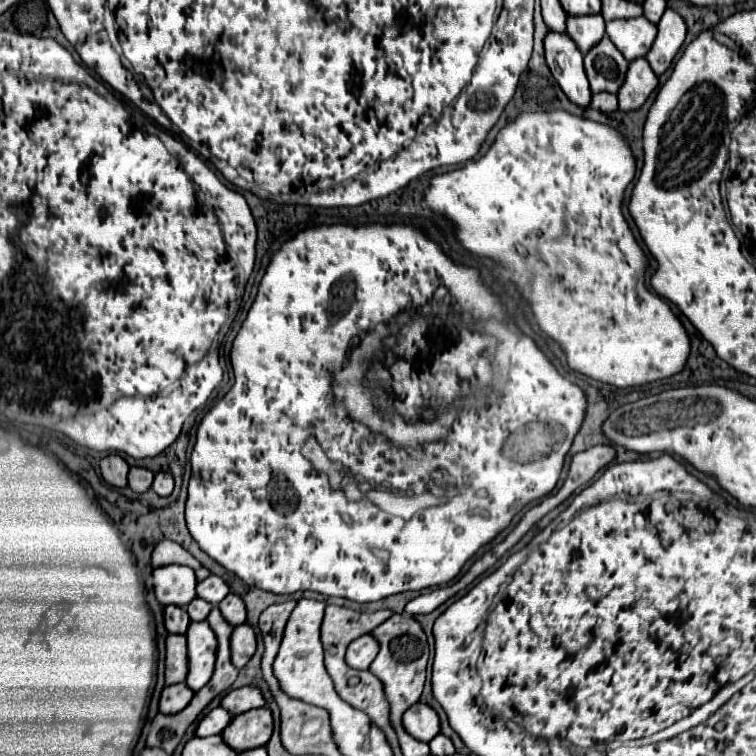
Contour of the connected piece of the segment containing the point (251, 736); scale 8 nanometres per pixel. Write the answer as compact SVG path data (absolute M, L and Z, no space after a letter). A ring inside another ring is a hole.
M268 707L250 709L242 715L236 715L232 723L222 731L222 739L234 751L264 747L272 735L274 721Z

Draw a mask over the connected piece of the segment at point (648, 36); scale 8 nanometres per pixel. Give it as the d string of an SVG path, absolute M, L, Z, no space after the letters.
M644 17L612 19L606 23L606 35L628 61L634 61L650 51L656 39L656 25Z

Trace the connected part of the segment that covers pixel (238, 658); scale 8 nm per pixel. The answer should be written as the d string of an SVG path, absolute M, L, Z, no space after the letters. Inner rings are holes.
M236 625L230 639L230 651L232 651L232 665L236 669L242 669L250 657L256 651L256 635L250 625Z

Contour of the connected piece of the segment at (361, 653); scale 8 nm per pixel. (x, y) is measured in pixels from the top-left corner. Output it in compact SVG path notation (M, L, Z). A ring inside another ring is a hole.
M362 635L348 645L346 663L352 669L368 669L376 655L378 655L376 639L372 639L372 635Z

